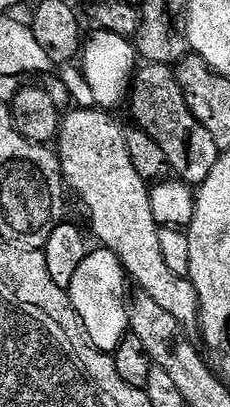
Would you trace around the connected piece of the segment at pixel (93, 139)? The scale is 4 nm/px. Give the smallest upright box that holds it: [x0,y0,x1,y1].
[56,108,198,328]

